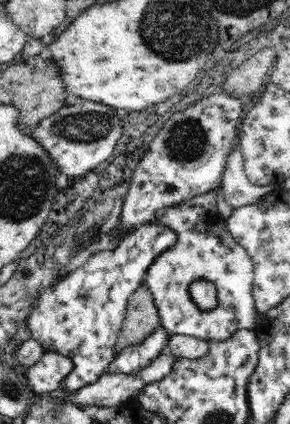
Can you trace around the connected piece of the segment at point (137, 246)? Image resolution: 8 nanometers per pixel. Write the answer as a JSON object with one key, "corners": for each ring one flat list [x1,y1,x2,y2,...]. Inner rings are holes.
{"corners":[[145,222,118,249,98,252,56,283,38,287,40,291,32,295,29,305,26,330,42,349,63,355,73,363,60,389,74,393,96,383,106,373,115,356,116,337,122,327,129,294,140,287,154,257,177,241,178,233,172,228]]}

